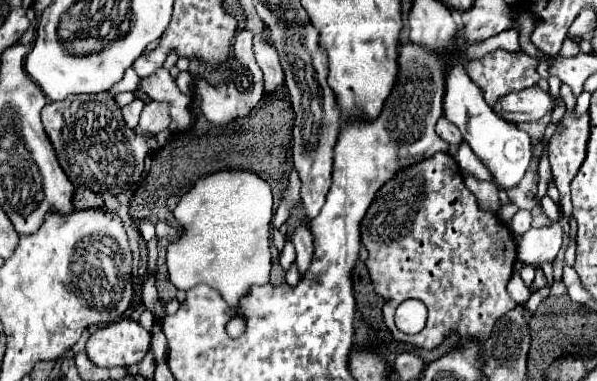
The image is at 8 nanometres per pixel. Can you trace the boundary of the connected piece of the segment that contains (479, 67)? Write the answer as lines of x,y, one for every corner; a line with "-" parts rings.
494,50
490,54
486,54
482,60
472,60
466,64
466,72
468,76
484,90
484,98
486,102
492,106
492,104
498,104
498,100
510,92
518,92
518,90
524,90
524,88
530,88
530,86
536,86
540,76
536,72
536,66
538,66
538,58
534,56
528,56
526,52
508,52
508,50

